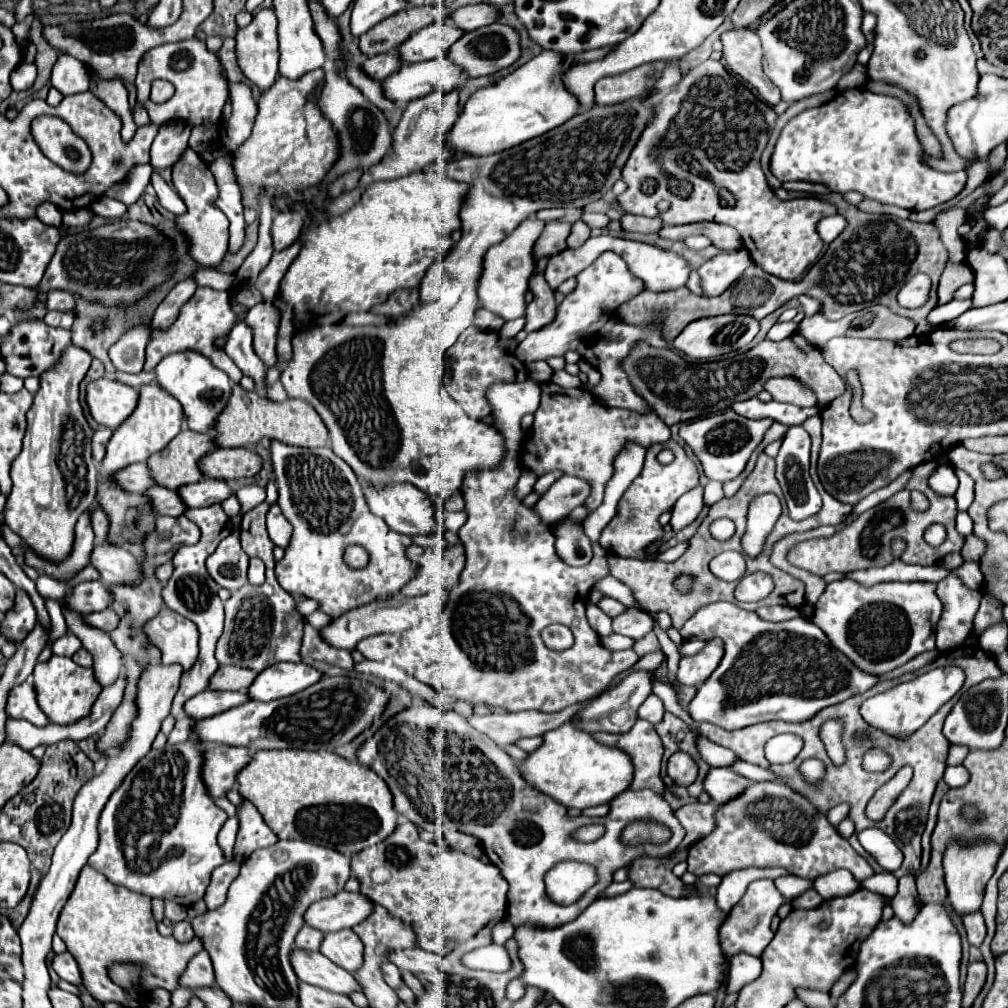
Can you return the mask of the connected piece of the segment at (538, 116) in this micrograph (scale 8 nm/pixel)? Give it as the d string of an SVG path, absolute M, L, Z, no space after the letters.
M539 53L537 57L533 57L531 61L527 61L525 65L521 65L519 69L515 69L513 73L509 73L507 77L499 79L497 83L477 89L467 103L461 109L459 119L455 121L455 125L451 127L451 131L447 133L447 143L449 147L459 153L459 155L475 155L475 157L483 157L483 155L493 155L499 151L505 151L509 147L521 145L537 135L543 135L545 131L559 127L561 123L565 123L567 119L573 117L573 113L579 111L579 103L577 99L565 91L559 83L553 83L553 77L557 73L561 73L561 69L565 67L563 57L557 53Z

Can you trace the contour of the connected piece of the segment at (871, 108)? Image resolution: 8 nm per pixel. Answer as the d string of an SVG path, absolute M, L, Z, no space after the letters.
M855 87L849 91L839 91L831 101L805 109L793 117L783 127L775 143L769 169L779 181L821 183L835 193L857 191L865 199L903 207L909 211L923 211L959 195L967 183L967 167L955 173L937 173L921 165L921 153L923 151L913 133L913 119L909 117L907 109L893 97L875 95L865 91L865 87Z

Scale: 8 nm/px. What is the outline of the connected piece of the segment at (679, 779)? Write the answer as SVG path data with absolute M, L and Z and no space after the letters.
M675 753L671 759L669 759L669 765L667 765L667 775L673 779L675 785L679 787L687 787L695 781L697 777L697 765L695 761L685 755L685 753Z

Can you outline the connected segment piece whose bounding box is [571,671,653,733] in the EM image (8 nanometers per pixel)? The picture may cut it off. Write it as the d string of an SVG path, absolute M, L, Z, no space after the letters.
M635 671L625 681L621 681L615 689L611 689L609 693L603 693L589 707L585 707L579 713L579 723L575 721L577 715L571 719L571 723L575 723L577 727L581 727L587 733L595 733L595 731L625 733L633 727L633 723L637 719L637 709L647 699L647 695L651 693L651 687L653 687L653 673L651 671Z

